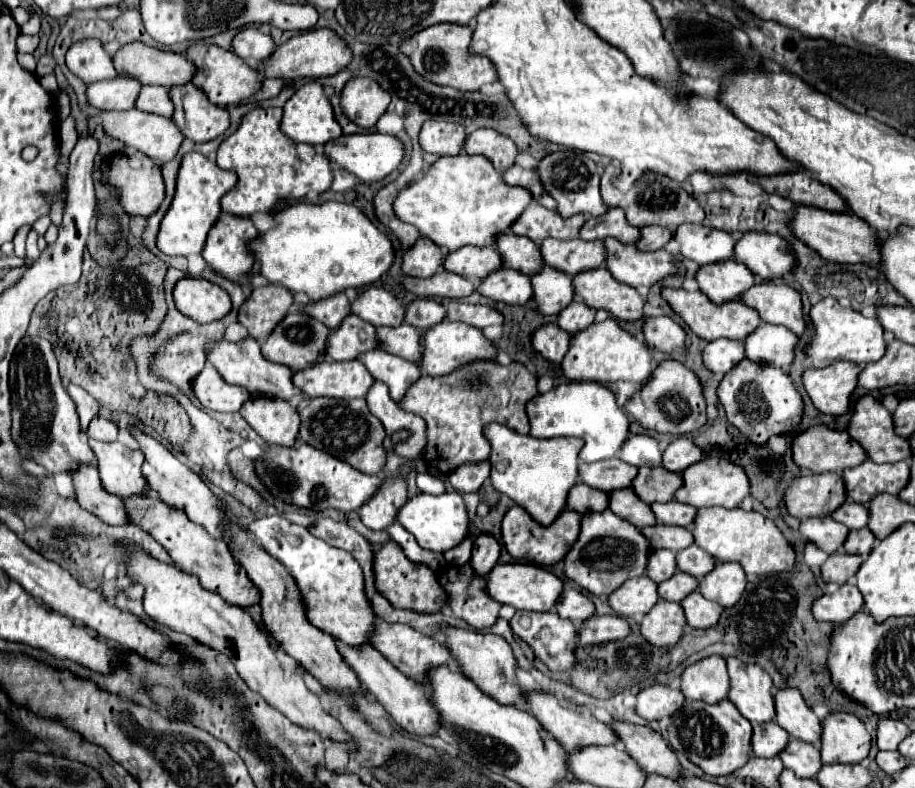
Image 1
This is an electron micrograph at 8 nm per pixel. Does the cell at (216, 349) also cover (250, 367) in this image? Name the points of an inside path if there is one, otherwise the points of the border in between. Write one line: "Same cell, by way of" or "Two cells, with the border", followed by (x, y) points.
Same cell, by way of (234, 354)

